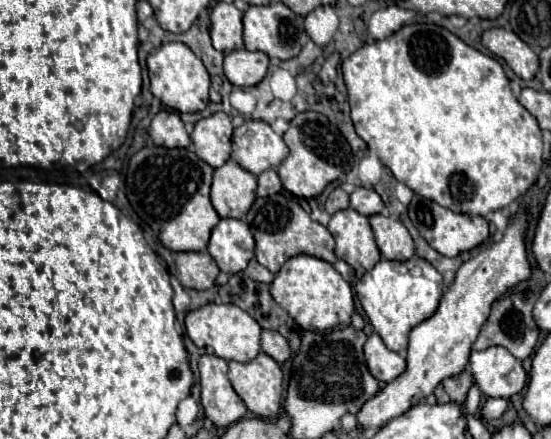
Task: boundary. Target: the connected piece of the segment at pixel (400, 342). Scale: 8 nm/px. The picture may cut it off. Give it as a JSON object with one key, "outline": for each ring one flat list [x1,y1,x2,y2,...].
{"outline":[[419,258,413,260,413,264,421,268,421,274,413,274,401,262,381,260,355,286,357,298,373,330,383,338,387,348,391,348,393,352,403,352,407,348,407,334,411,332,411,328,429,318,443,296,443,276,427,260]]}

